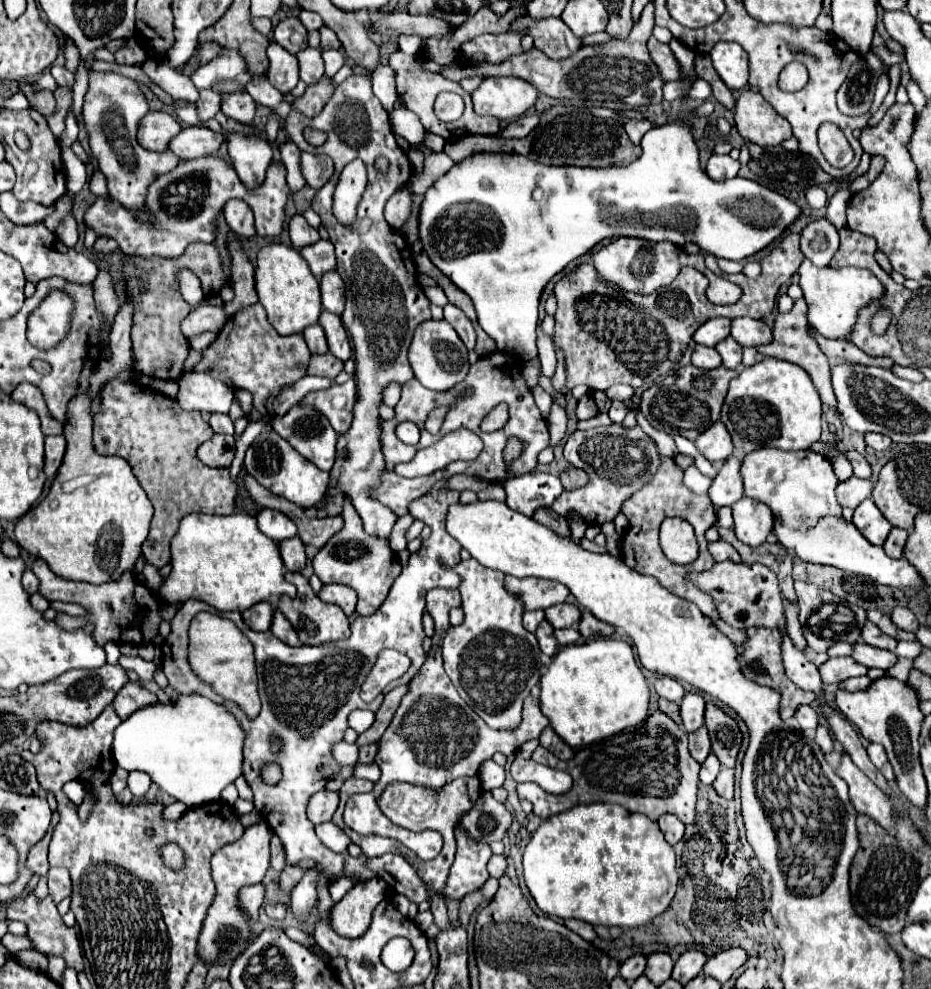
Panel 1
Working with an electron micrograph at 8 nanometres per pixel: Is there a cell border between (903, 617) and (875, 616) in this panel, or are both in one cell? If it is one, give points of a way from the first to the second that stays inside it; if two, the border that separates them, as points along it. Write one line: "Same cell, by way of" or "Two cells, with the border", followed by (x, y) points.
Two cells, with the border (889, 613), (891, 620), (901, 630), (916, 633)

